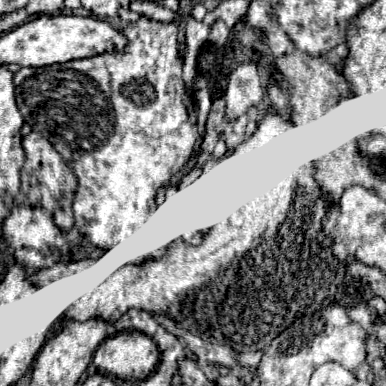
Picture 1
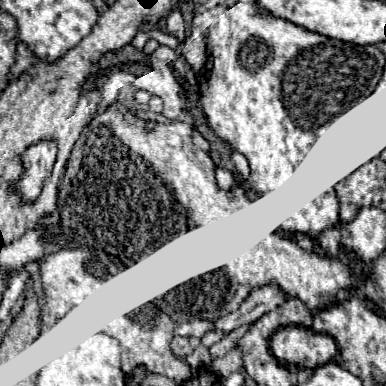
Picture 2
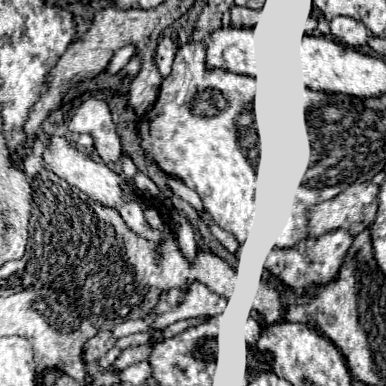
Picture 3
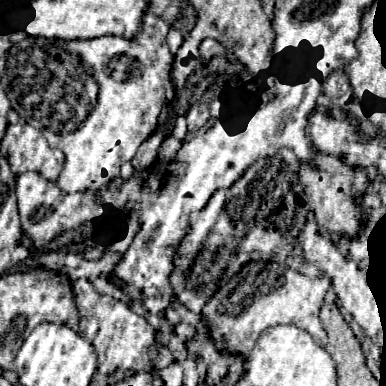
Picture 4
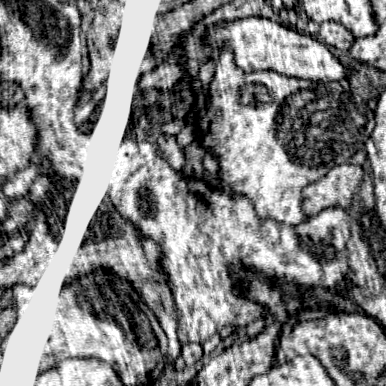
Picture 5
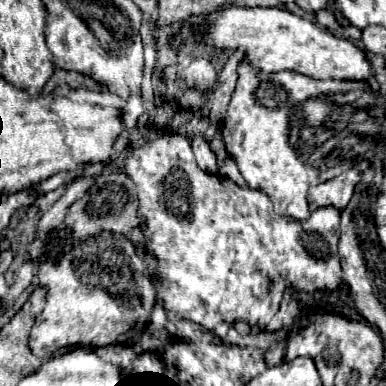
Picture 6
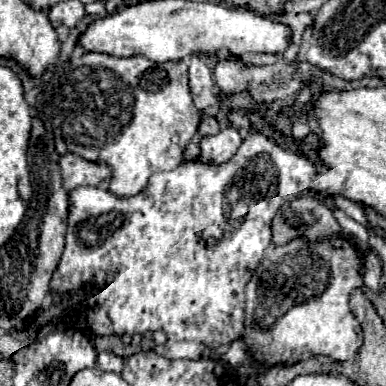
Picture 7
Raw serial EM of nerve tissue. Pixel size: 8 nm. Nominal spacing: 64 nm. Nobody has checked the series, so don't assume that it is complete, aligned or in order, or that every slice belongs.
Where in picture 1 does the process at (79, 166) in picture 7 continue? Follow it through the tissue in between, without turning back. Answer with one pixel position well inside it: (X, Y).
(48, 179)

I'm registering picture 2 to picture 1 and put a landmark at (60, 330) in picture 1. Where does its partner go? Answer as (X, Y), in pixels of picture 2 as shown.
(372, 313)

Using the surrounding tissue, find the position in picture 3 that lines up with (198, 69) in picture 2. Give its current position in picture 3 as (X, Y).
(139, 112)

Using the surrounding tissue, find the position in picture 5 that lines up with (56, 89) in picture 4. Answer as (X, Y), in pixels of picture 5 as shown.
(316, 126)

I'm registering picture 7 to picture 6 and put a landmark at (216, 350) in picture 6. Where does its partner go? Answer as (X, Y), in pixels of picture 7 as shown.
(163, 361)

